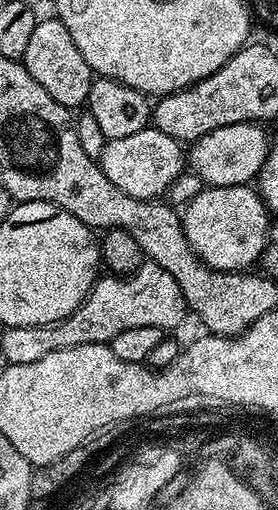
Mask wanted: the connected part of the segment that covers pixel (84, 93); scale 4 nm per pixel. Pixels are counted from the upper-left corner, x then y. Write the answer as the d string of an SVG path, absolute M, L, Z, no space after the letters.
M55 17L41 18L34 25L34 34L30 36L30 42L26 44L26 53L22 60L24 68L58 101L58 105L69 109L80 109L88 102L90 85L94 78L94 72L90 65L86 65L78 45L74 45L74 37L70 37L70 29L62 25L62 21Z

